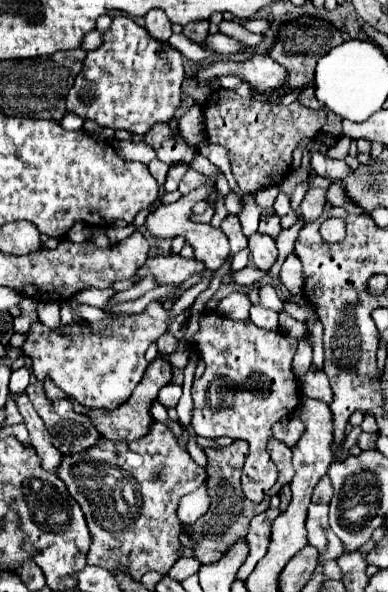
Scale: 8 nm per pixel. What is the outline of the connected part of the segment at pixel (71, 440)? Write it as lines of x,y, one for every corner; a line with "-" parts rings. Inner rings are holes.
29,384
25,394
35,406
37,414
43,418
45,428
51,434
51,444
61,454
73,454
87,450
91,444
99,440
99,432
89,424
89,418
71,410
69,400
49,402
43,392
43,384

